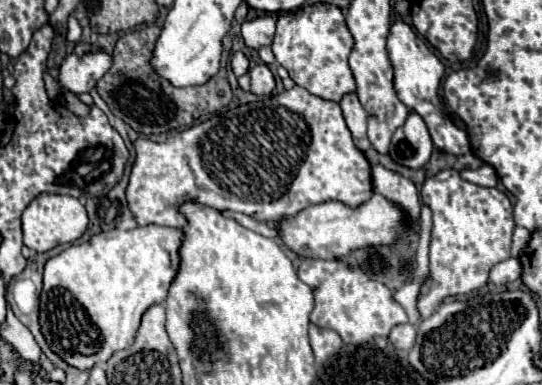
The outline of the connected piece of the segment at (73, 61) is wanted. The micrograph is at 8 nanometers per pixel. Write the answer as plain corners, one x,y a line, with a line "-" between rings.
89,52
85,56
69,54
59,68
59,86
61,90
83,94
95,88
97,80
109,70
111,56
105,52

